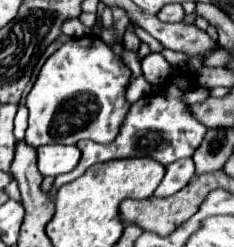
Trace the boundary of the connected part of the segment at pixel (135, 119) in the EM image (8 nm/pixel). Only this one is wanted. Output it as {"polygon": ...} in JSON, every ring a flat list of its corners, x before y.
{"polygon":[[172,74,170,80,176,80,176,82,166,82,164,94,150,94,132,104,132,110,128,112,128,118,124,120,124,126,116,142,112,142,112,146,100,146,88,140,78,142,76,146,80,148,82,158,76,170,56,176,52,190,48,190,48,196,54,198,60,184,76,180,78,176,86,172,86,168,98,162,110,162,110,160,120,160,120,158,152,158,152,160,158,160,162,166,168,166,170,162,176,162,180,158,192,158,192,154,202,144,208,132,208,128,192,114,190,106,182,100,182,96,196,86,196,80,190,74]]}

